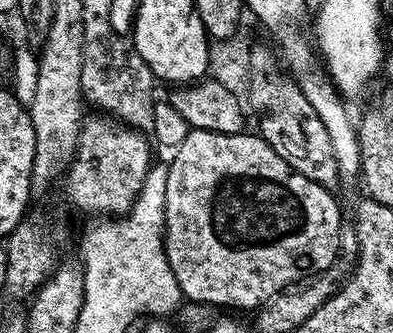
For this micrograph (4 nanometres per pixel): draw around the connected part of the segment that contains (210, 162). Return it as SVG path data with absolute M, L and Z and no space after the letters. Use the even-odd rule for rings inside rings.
M191 129L174 150L175 158L170 158L169 179L165 183L165 248L173 275L188 302L208 307L232 305L235 309L255 311L268 297L304 275L321 273L336 264L341 232L336 194L313 179L305 179L262 136L252 133ZM275 233L283 233L283 237L275 241Z

